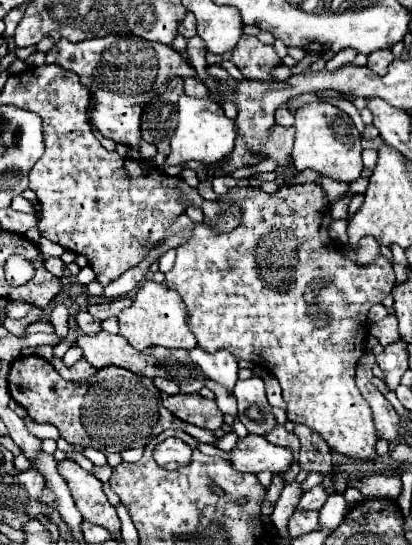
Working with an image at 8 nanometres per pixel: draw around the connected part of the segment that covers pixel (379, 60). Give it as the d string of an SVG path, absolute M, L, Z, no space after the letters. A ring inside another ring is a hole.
M380 50L380 52L372 52L368 56L368 68L372 72L376 72L378 76L384 76L388 72L388 66L392 64L394 60L394 54L392 50Z

